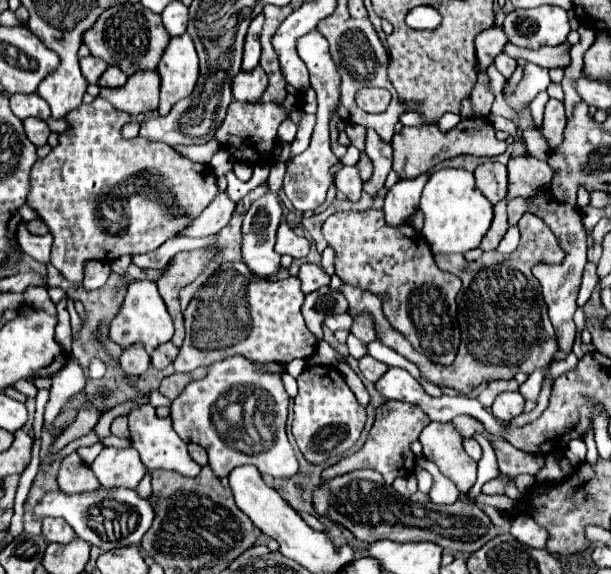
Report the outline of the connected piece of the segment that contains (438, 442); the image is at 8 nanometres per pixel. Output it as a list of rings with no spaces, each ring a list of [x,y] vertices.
[[[428,423],[420,433],[420,443],[424,445],[424,457],[452,479],[460,493],[474,485],[476,463],[462,449],[460,433],[452,423]]]

